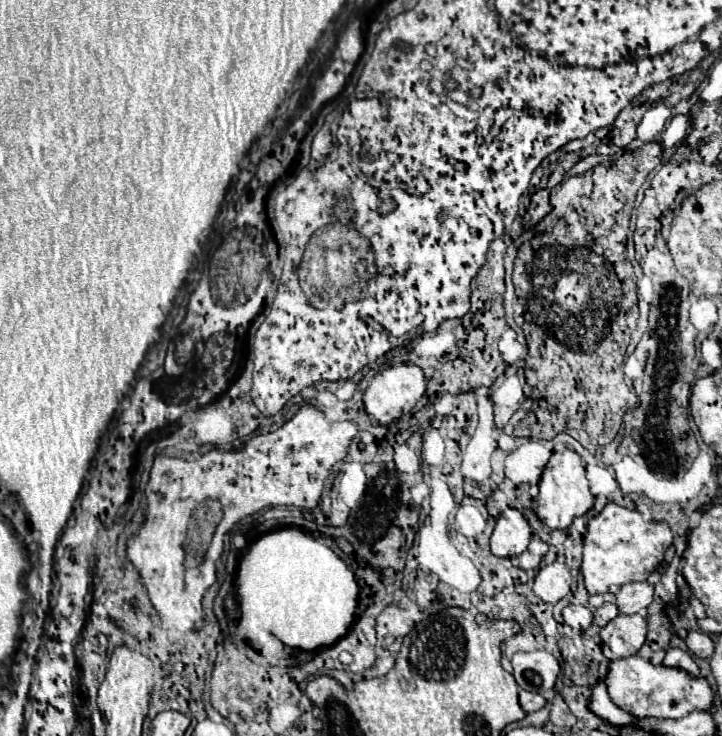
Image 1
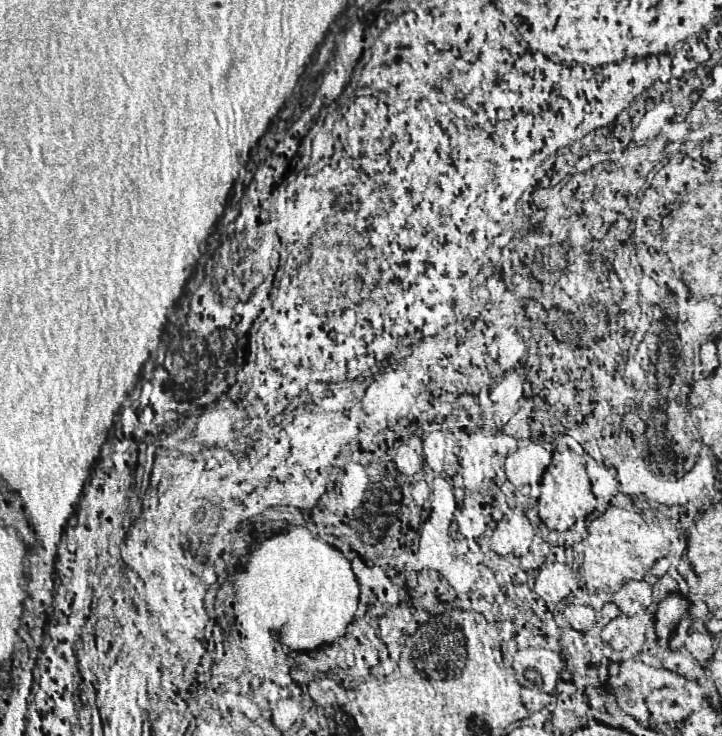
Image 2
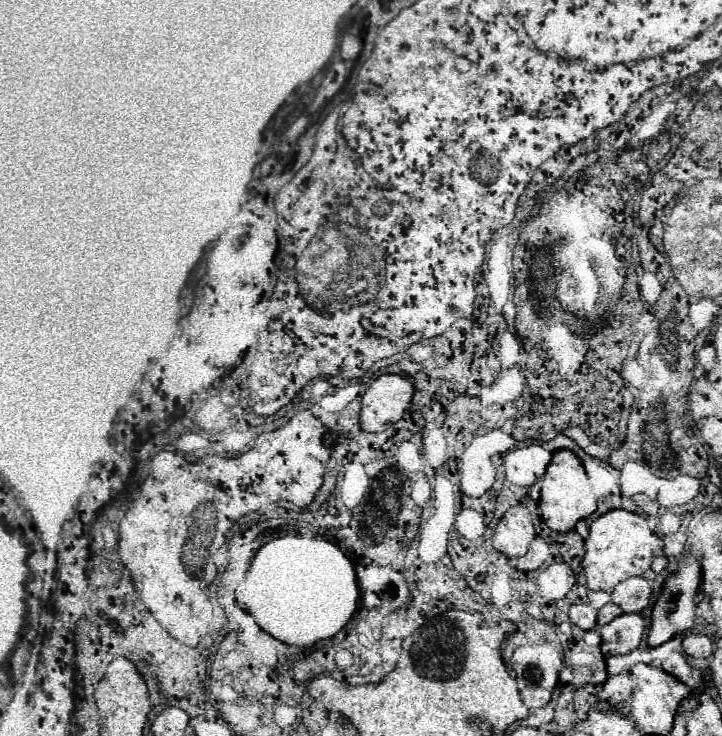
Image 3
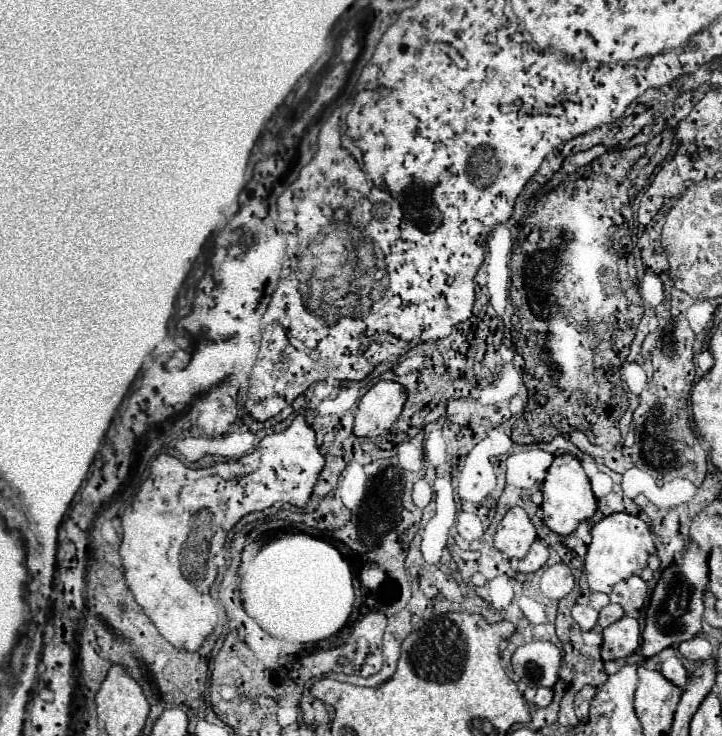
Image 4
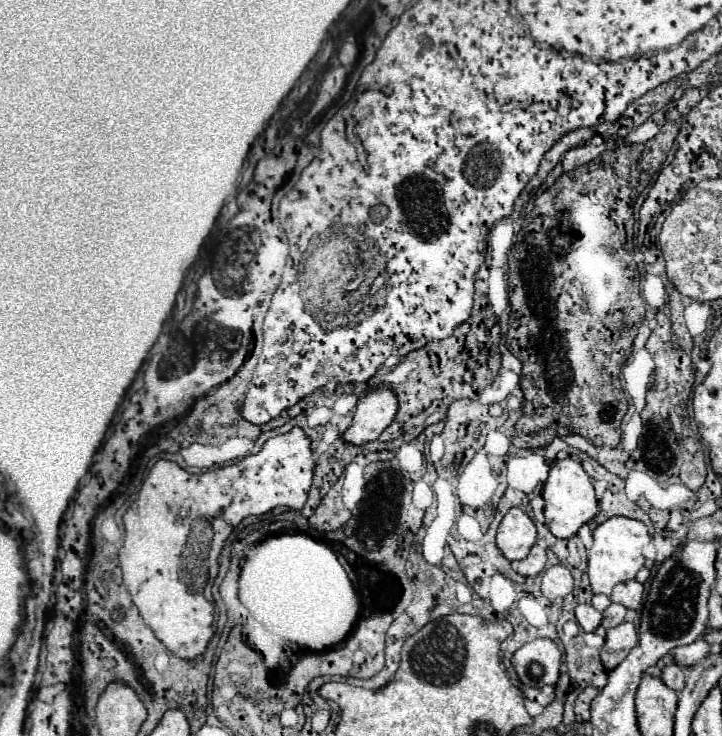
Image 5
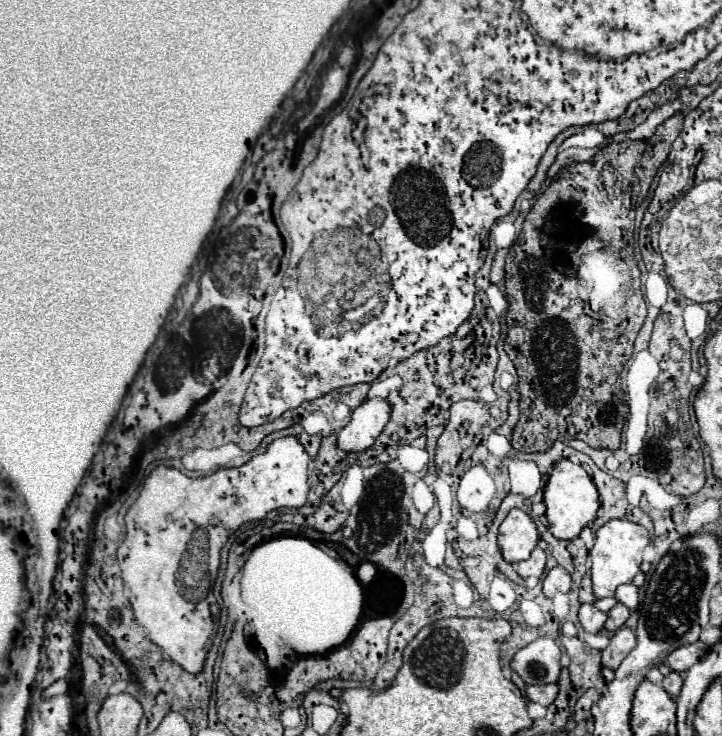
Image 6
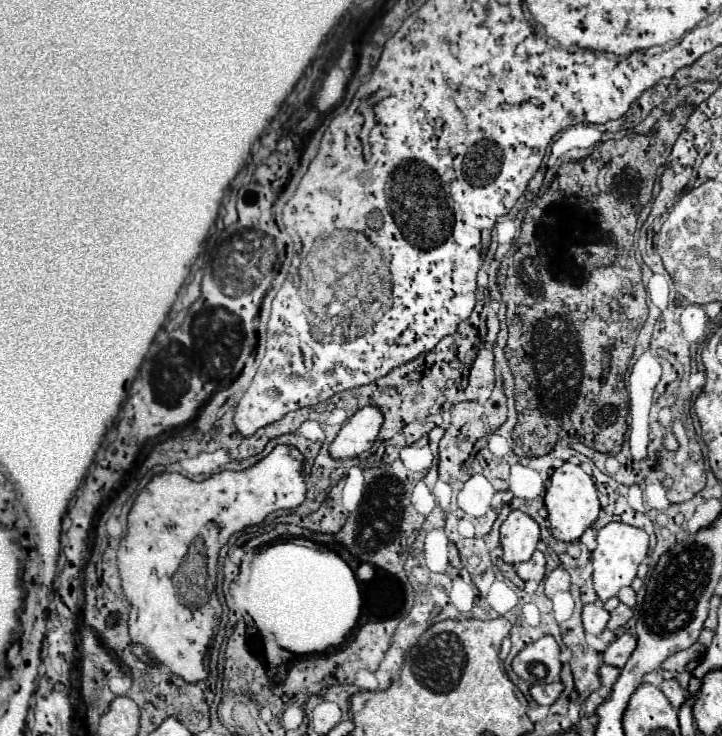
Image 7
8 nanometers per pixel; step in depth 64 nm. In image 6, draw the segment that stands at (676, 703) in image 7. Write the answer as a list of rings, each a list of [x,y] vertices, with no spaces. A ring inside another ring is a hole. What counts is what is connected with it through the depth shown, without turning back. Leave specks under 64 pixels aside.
[[[670,672],[670,674],[666,674],[664,676],[664,680],[662,680],[662,686],[664,686],[664,690],[672,696],[672,698],[676,698],[678,694],[680,694],[680,690],[682,690],[682,676],[678,674],[678,672]]]

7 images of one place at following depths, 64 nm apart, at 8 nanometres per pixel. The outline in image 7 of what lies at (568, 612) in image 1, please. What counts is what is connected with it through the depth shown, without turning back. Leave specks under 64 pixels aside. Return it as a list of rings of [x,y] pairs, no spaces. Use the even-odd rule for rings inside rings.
[[[586,604],[582,608],[582,624],[584,624],[584,630],[590,632],[590,634],[600,634],[604,628],[606,628],[606,622],[608,622],[610,614],[598,604]]]

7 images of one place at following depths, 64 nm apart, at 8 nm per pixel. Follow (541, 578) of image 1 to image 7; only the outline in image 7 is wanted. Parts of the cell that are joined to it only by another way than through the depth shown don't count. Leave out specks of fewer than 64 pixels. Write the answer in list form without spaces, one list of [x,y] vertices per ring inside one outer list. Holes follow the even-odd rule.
[[[558,566],[544,578],[544,586],[548,598],[552,598],[558,590],[570,590],[570,574],[562,566]]]

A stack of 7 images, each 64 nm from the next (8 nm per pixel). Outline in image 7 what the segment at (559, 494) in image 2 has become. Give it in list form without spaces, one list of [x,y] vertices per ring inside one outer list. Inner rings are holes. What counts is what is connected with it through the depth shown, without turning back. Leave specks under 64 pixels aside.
[[[564,462],[560,468],[554,470],[554,474],[550,476],[550,486],[544,494],[544,504],[548,510],[548,524],[552,536],[564,542],[578,540],[584,534],[584,530],[596,522],[600,512],[598,490],[594,486],[594,480],[572,462]]]

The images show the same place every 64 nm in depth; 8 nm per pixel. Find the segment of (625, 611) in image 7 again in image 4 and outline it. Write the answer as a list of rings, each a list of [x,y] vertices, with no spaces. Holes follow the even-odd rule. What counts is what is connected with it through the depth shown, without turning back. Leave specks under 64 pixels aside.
[[[608,604],[608,606],[604,606],[604,608],[600,610],[600,620],[598,620],[598,624],[600,624],[602,628],[606,628],[606,626],[614,624],[616,620],[620,620],[622,616],[624,616],[624,610],[622,610],[620,604]]]

